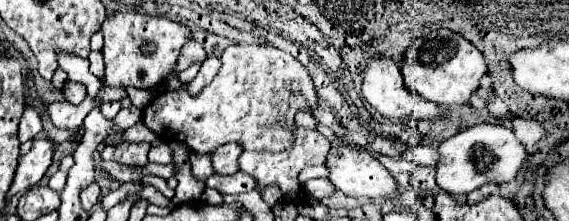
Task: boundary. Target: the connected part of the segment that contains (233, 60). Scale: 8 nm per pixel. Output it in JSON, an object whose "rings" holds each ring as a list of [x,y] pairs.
{"rings":[[[230,45],[224,49],[220,61],[222,67],[216,77],[196,97],[188,95],[186,89],[158,93],[142,111],[144,125],[160,139],[184,143],[196,153],[210,153],[212,149],[230,141],[240,143],[246,151],[278,153],[288,149],[294,139],[294,113],[298,109],[310,111],[310,107],[316,103],[316,89],[310,73],[300,65],[300,61],[274,45]]]}

